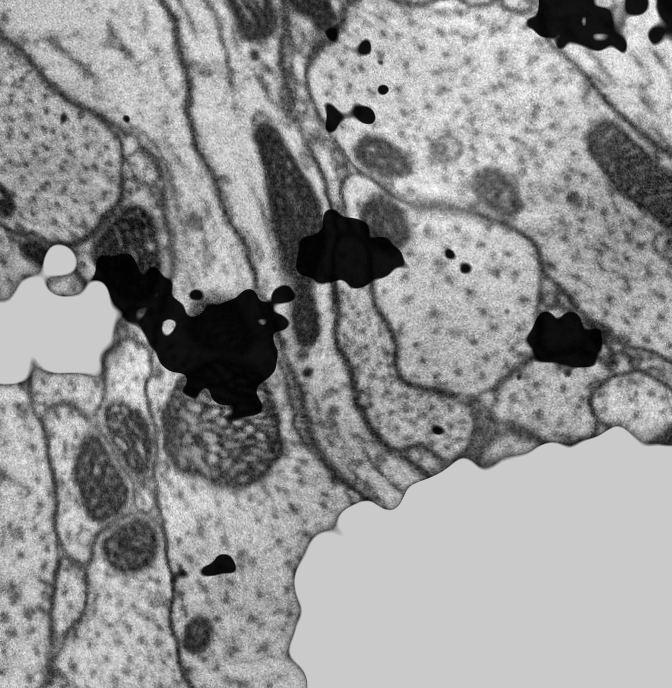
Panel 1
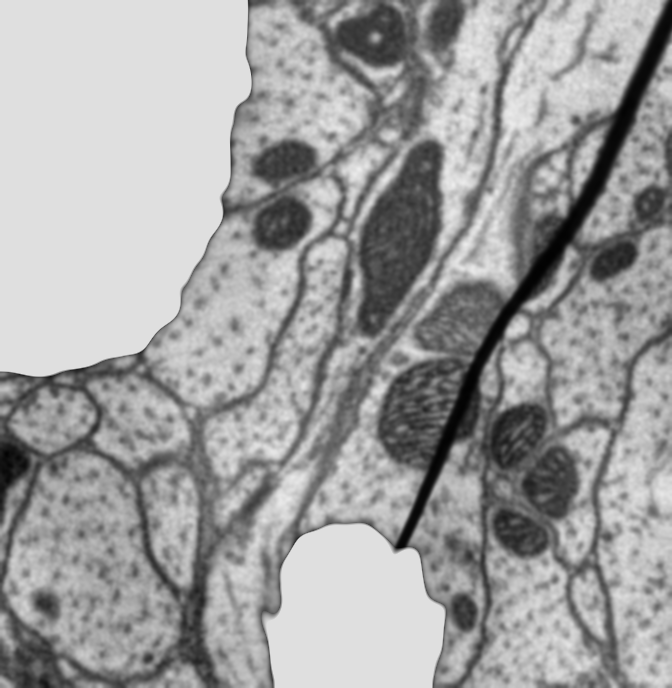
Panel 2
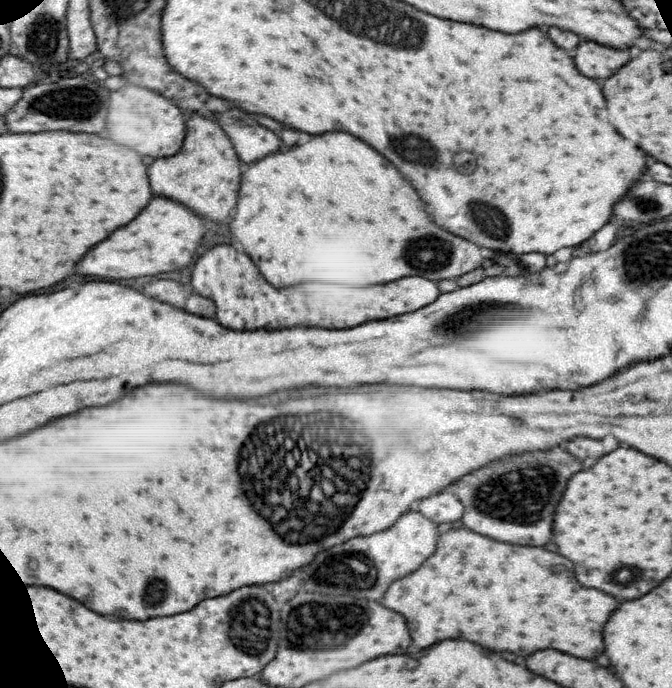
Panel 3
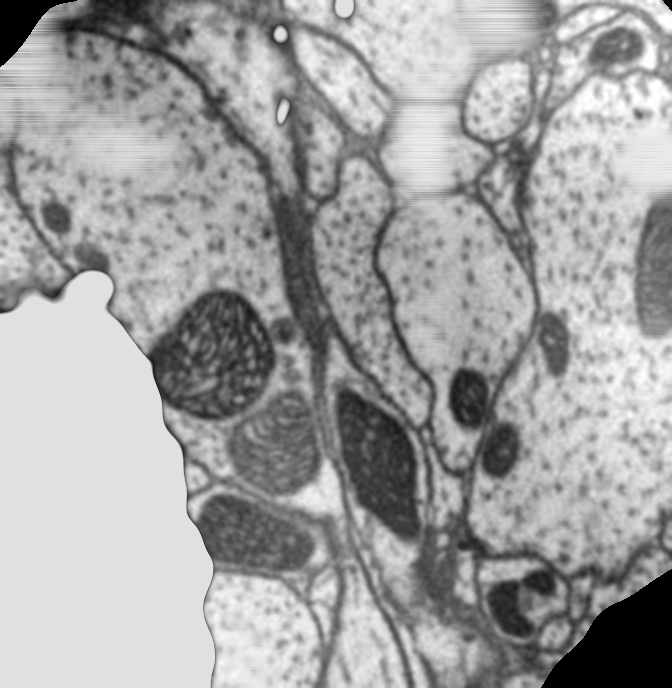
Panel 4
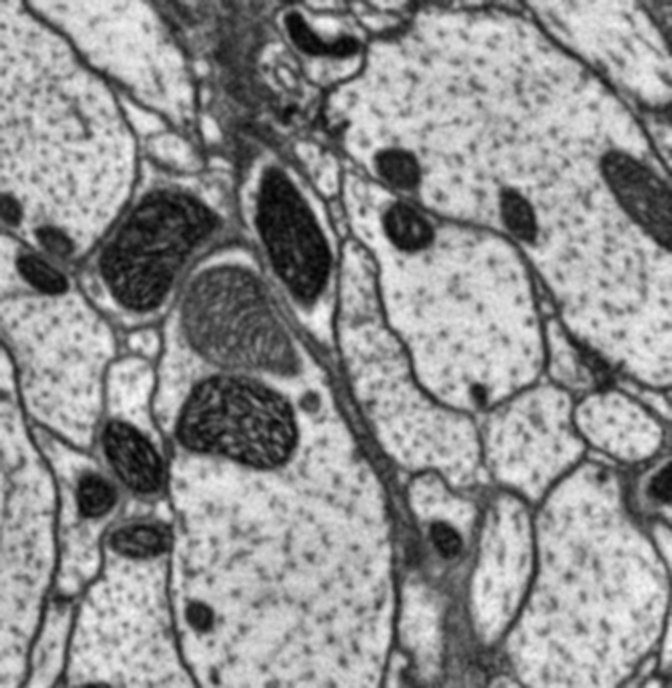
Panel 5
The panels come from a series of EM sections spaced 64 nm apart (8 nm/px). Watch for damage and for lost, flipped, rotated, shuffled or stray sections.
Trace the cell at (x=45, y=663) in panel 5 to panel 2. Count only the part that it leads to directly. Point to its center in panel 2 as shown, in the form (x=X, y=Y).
(x=586, y=596)

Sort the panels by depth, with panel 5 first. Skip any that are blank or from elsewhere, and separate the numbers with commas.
5, 4, 2, 1, 3

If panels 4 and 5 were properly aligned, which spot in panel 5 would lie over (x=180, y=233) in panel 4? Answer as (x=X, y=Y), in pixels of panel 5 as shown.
(x=285, y=533)

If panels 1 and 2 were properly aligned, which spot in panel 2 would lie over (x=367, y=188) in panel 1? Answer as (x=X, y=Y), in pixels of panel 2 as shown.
(x=309, y=188)

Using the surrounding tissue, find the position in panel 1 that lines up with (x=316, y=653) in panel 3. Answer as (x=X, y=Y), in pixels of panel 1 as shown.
(x=80, y=491)

